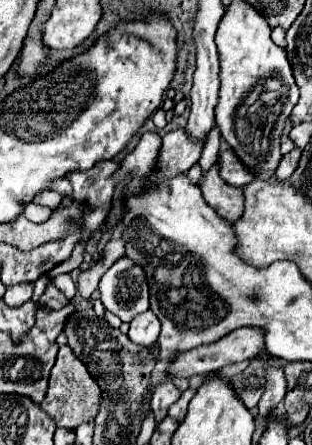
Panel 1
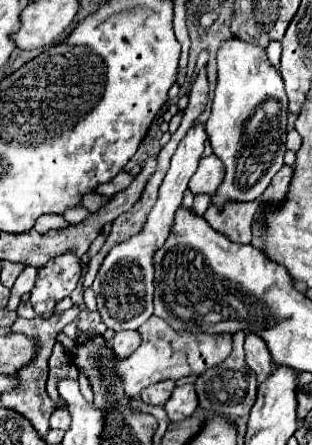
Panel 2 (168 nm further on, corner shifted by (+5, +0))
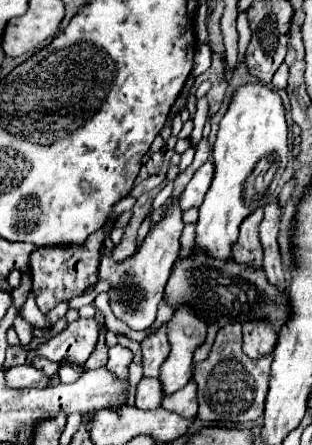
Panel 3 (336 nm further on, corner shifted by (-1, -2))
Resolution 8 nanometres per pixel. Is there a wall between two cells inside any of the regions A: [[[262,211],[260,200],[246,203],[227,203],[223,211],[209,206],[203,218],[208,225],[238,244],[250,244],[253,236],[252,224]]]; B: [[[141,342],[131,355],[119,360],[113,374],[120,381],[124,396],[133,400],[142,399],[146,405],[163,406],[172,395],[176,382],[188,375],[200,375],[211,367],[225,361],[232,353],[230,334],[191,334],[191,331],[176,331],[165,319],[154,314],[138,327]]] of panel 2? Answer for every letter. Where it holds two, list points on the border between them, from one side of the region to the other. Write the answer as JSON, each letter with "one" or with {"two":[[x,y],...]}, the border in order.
{"A":"one","B":{"two":[[174,382],[170,379],[153,382],[139,394],[139,397]]}}

